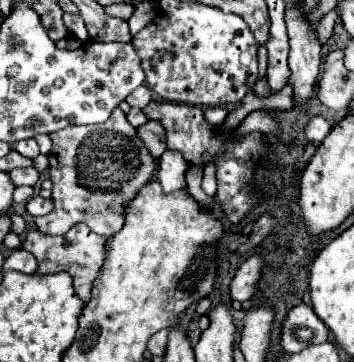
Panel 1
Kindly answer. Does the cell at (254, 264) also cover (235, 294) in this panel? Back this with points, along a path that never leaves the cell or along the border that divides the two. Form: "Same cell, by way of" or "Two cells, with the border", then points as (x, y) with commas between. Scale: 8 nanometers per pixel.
Same cell, by way of (250, 278), (238, 283)

